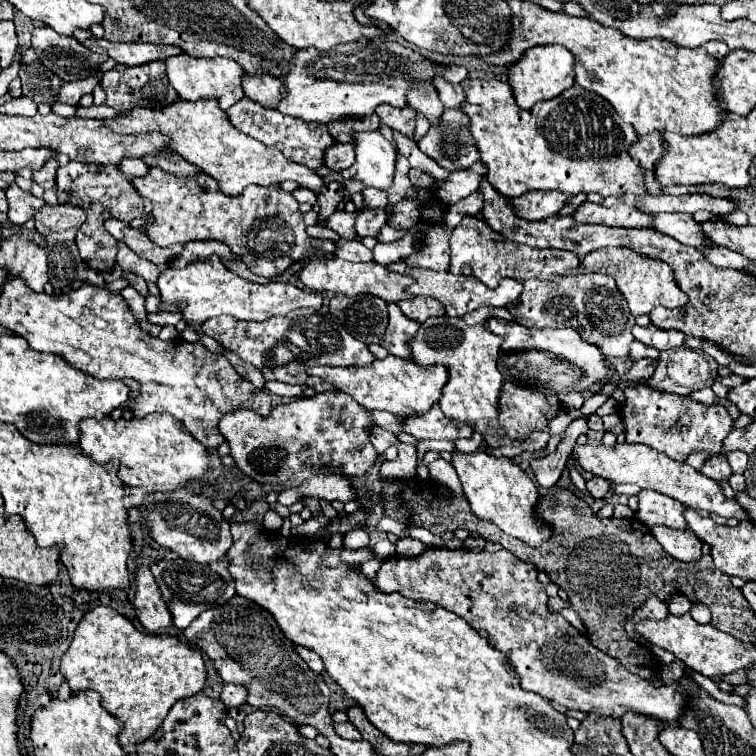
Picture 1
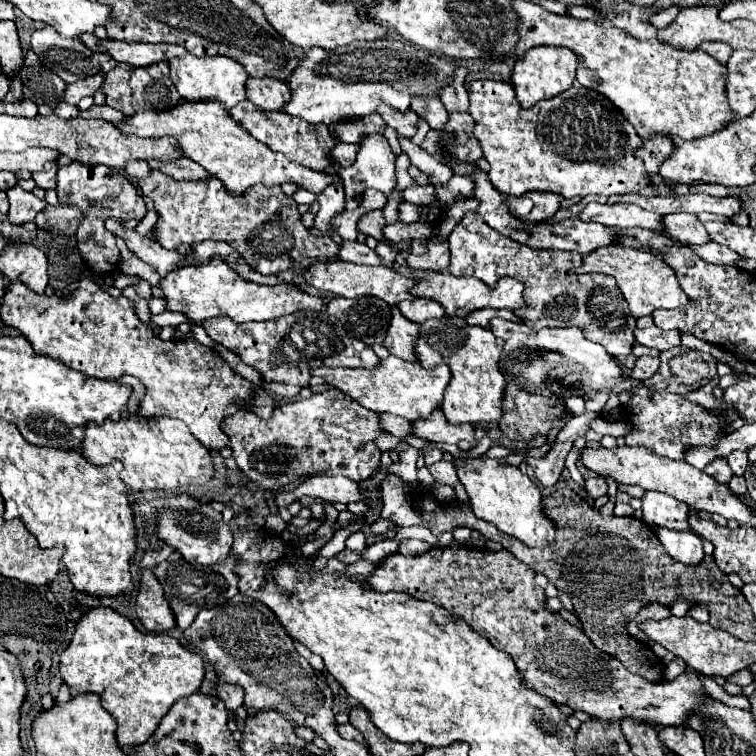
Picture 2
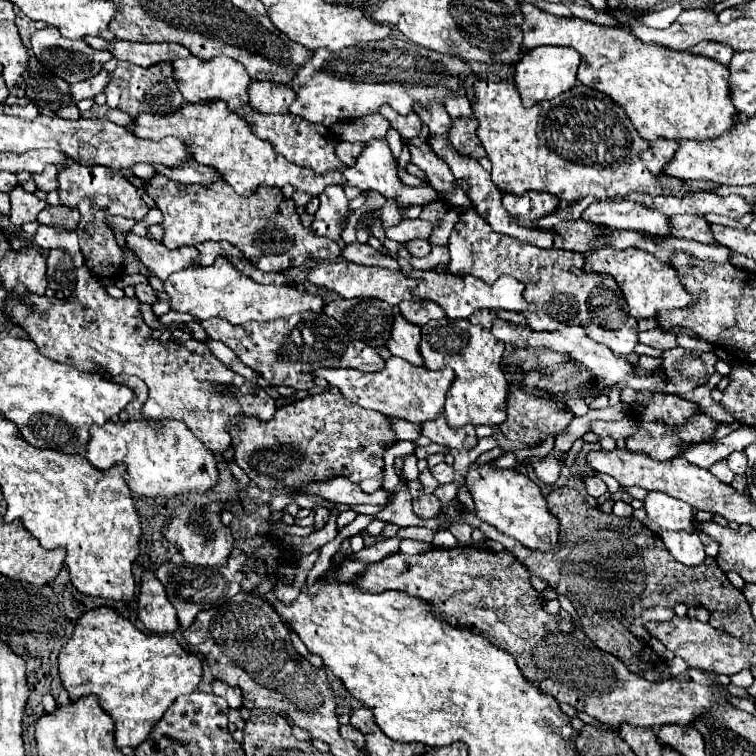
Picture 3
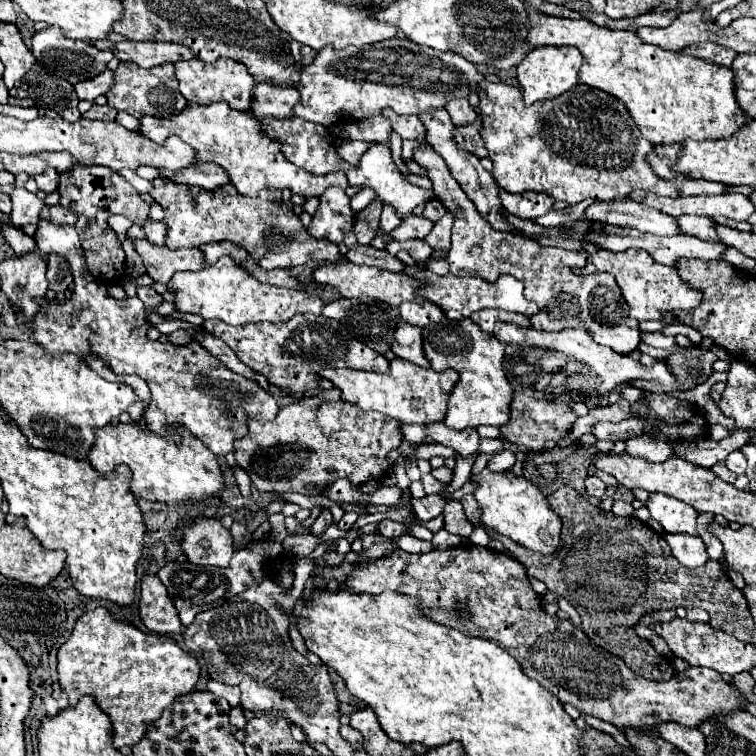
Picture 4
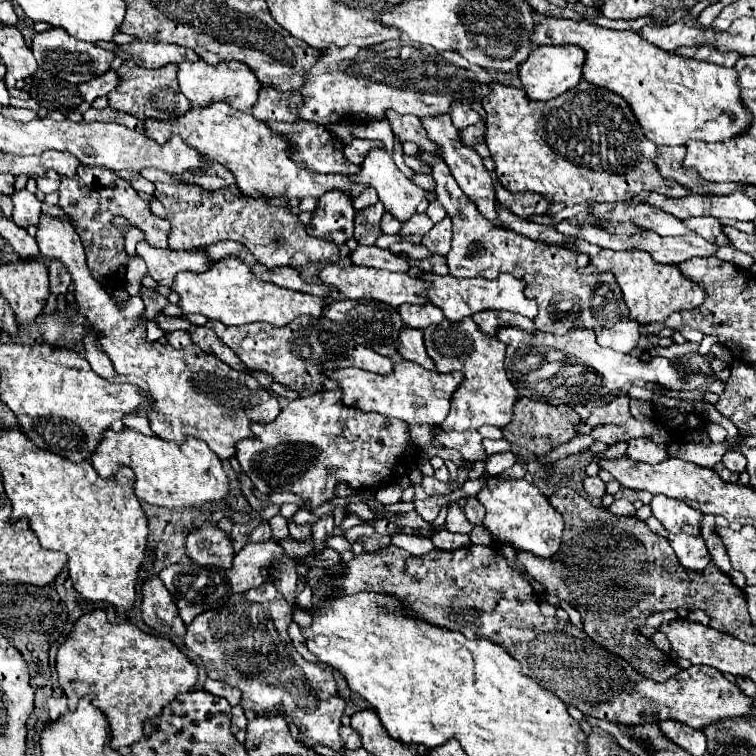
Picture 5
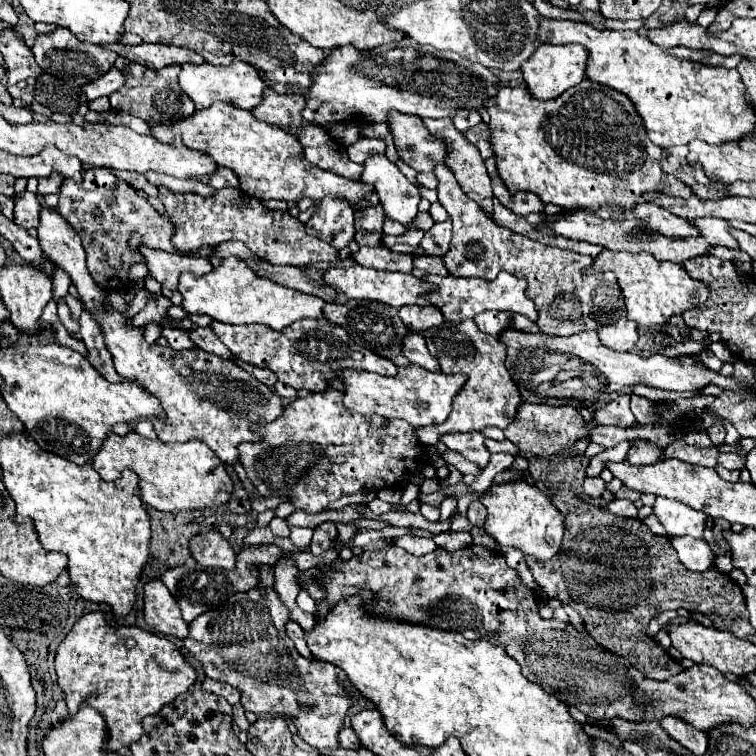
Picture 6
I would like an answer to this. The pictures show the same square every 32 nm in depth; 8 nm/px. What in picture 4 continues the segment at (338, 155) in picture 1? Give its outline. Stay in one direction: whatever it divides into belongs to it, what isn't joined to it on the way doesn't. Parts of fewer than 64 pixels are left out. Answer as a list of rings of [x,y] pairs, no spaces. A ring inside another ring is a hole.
[[[354,140],[354,142],[342,142],[340,146],[340,156],[348,162],[348,164],[358,164],[360,156],[368,150],[368,142],[364,140]]]

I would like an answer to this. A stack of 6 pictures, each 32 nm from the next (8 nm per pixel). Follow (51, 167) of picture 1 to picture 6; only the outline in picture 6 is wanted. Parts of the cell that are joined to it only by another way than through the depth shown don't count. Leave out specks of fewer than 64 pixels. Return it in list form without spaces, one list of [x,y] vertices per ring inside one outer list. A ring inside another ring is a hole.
[[[52,174],[52,176],[48,176],[48,178],[40,178],[40,180],[38,180],[38,194],[40,194],[40,196],[58,194],[62,180],[64,180],[64,178],[62,178],[60,174]]]

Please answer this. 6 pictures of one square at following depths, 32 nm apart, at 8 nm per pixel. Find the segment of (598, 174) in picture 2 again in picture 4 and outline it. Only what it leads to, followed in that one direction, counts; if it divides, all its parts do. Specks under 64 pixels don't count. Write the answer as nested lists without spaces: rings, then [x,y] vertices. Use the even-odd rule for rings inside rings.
[[[482,82],[480,88],[480,106],[478,114],[482,118],[482,140],[488,148],[488,156],[494,162],[492,176],[496,184],[512,194],[516,192],[544,192],[552,196],[556,202],[566,202],[568,206],[578,204],[586,198],[592,200],[624,200],[632,192],[646,190],[662,196],[680,196],[680,190],[670,182],[662,180],[652,166],[648,164],[646,156],[654,152],[654,144],[640,136],[636,122],[628,116],[628,108],[620,104],[608,92],[600,92],[600,88],[588,88],[588,84],[578,84],[576,88],[560,94],[556,100],[536,102],[526,106],[522,100],[522,92],[516,86],[508,84],[494,84]]]

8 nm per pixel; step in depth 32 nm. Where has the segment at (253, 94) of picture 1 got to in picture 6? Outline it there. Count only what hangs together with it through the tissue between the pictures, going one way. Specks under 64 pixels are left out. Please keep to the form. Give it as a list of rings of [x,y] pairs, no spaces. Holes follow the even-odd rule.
[[[272,88],[264,94],[264,102],[252,110],[252,114],[270,126],[282,126],[282,128],[300,128],[306,124],[306,120],[300,116],[304,110],[304,96],[284,96],[276,94]]]

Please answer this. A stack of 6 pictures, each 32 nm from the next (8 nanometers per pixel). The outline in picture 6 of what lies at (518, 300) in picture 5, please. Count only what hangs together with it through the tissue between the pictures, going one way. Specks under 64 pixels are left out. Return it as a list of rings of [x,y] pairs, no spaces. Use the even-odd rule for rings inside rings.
[[[500,272],[496,280],[484,280],[484,278],[454,278],[454,276],[426,276],[426,282],[430,282],[434,288],[428,294],[430,304],[440,308],[444,314],[444,320],[448,322],[462,322],[466,318],[474,318],[480,312],[488,310],[506,310],[506,312],[516,312],[528,316],[532,322],[536,322],[538,314],[534,308],[534,302],[526,298],[526,280],[516,278],[514,274]]]

